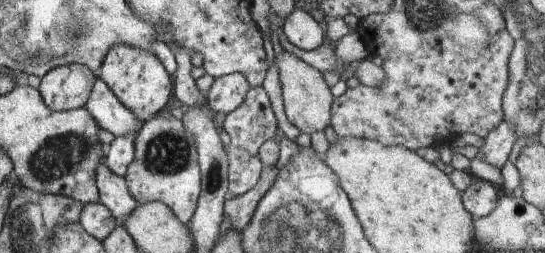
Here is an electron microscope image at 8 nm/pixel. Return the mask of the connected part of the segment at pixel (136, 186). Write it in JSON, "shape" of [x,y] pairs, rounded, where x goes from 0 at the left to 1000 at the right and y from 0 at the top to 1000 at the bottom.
{"shape":[[[308,447],[272,470],[248,538],[246,585],[246,632],[228,696],[237,763],[253,810],[299,798],[345,893],[367,775],[369,696],[356,545],[336,502],[332,470]]]}

